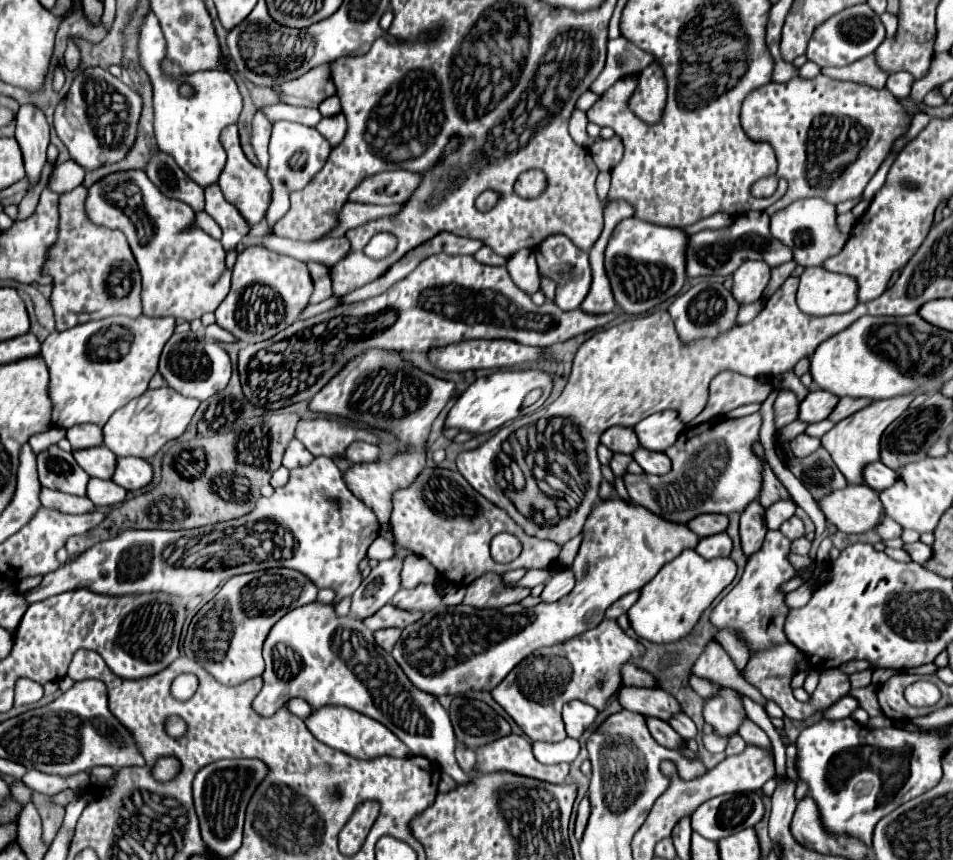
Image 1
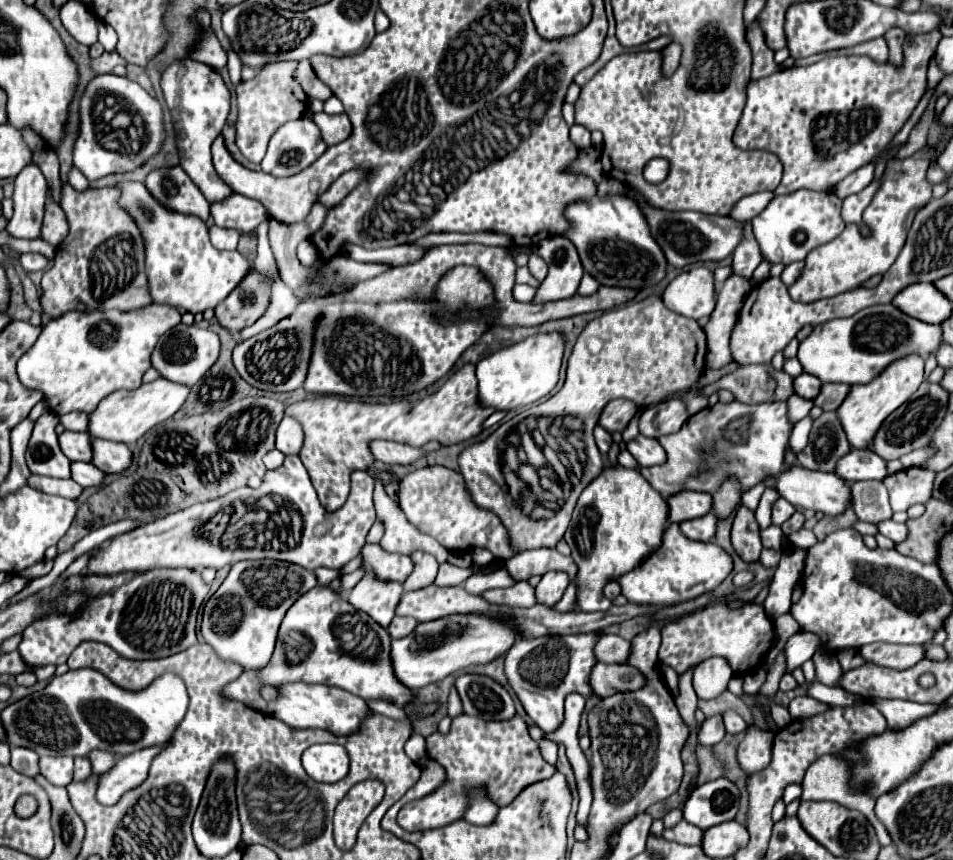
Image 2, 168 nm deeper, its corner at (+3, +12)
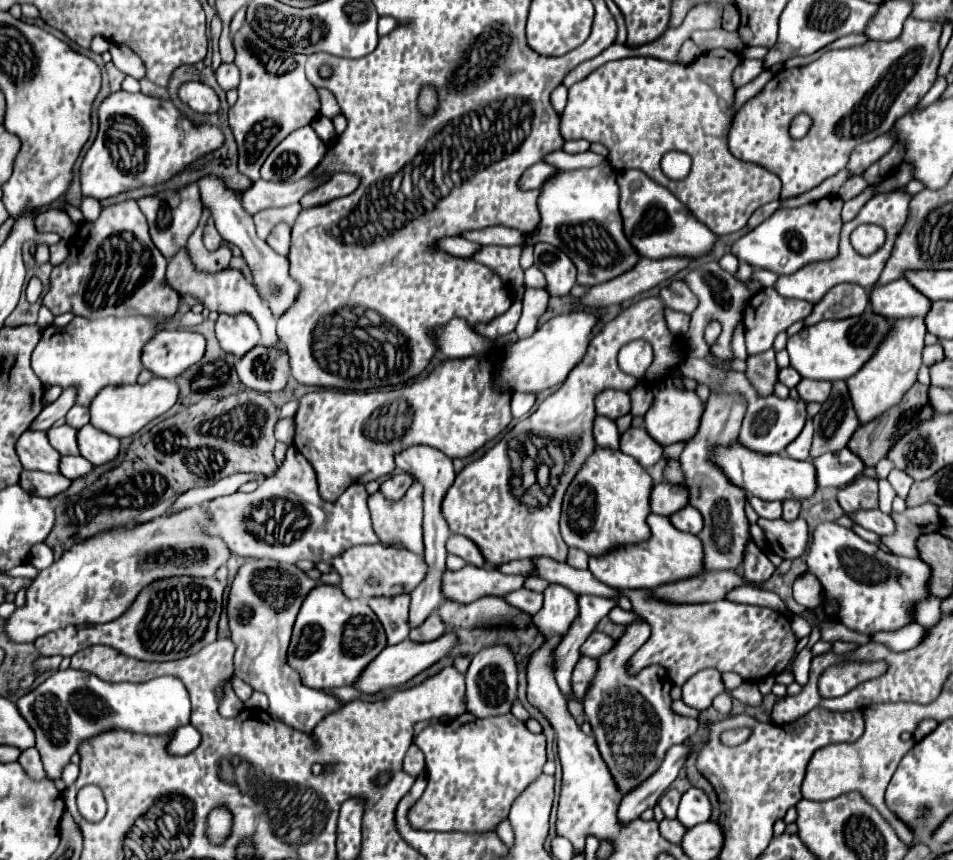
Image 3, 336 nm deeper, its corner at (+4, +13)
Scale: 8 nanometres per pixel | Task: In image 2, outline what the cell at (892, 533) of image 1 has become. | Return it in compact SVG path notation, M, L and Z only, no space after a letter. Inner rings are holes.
M857 481L851 485L851 507L859 521L879 523L891 517L889 495L883 481Z

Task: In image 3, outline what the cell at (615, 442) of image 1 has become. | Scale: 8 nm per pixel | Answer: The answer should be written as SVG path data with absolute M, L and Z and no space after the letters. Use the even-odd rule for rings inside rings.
M604 390L596 396L596 414L616 420L630 414L630 394L620 390Z

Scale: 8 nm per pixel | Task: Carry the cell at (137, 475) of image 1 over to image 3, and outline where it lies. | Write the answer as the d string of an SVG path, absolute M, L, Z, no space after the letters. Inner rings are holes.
M86 424L84 428L78 430L78 446L80 454L88 462L92 462L94 466L102 466L116 460L120 450L120 440L94 428L92 424Z

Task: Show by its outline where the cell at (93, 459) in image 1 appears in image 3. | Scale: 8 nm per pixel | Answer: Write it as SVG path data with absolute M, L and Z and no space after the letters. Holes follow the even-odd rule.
M58 426L58 428L50 428L48 432L48 440L50 444L62 454L62 456L78 456L78 442L76 442L76 430L70 426Z

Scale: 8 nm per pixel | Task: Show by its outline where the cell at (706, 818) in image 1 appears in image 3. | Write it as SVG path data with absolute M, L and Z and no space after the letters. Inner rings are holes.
M690 788L688 792L682 794L680 806L678 806L678 820L686 828L708 822L710 816L712 816L712 804L710 804L708 794L704 790Z

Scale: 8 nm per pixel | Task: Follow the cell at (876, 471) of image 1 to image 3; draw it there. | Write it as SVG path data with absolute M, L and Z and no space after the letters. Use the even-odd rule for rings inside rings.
M848 448L824 454L814 460L816 478L820 488L842 488L864 472L862 458L854 456Z

